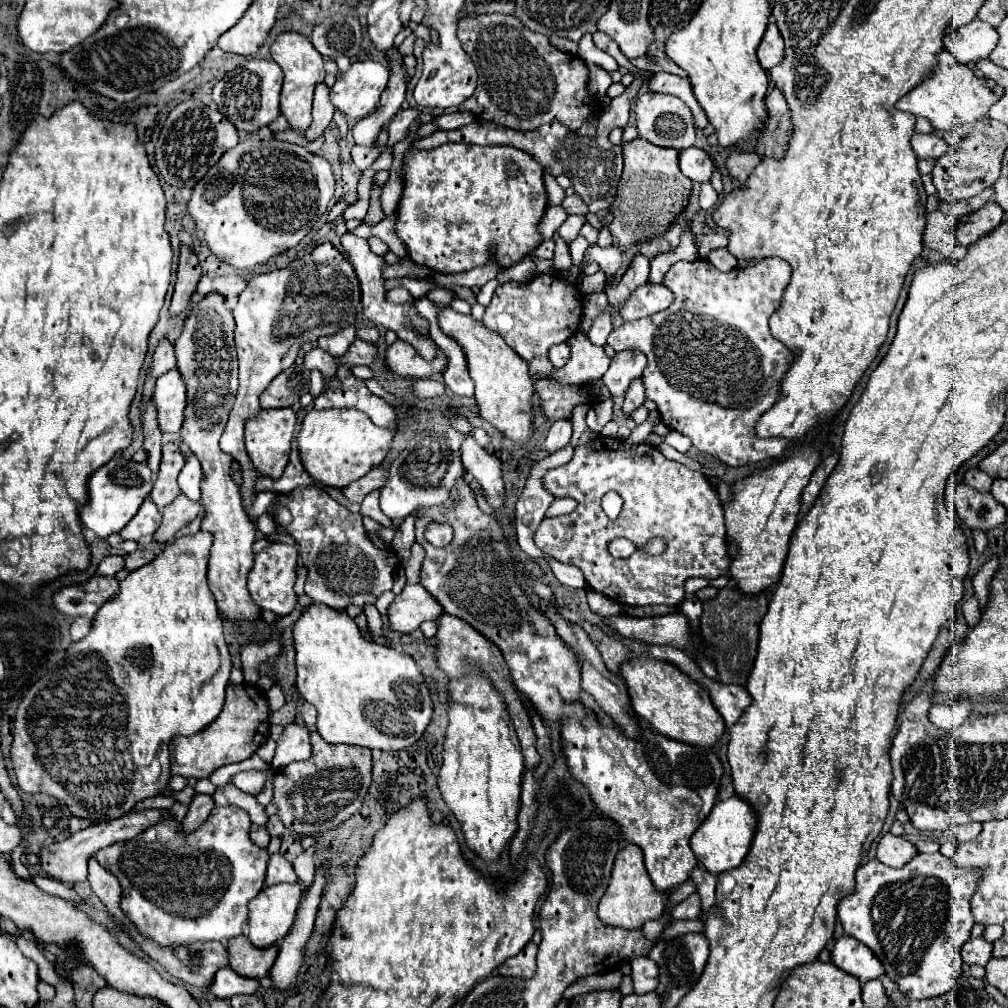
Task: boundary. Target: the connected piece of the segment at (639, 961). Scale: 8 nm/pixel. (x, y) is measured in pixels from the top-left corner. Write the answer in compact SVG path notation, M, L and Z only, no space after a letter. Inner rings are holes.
M642 956L642 958L634 958L630 962L630 976L634 982L634 994L642 996L648 992L654 992L658 986L658 966L654 960Z

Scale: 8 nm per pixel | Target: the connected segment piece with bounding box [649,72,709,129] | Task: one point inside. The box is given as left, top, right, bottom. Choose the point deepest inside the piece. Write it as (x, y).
(663, 82)

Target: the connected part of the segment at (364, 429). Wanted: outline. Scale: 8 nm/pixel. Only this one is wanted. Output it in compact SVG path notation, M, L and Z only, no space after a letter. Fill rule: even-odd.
M310 410L302 420L296 440L304 470L320 484L342 490L382 464L392 448L394 434L394 428L374 426L374 422L358 410Z

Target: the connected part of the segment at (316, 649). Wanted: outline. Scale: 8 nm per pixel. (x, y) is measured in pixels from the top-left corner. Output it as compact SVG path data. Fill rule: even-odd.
M312 604L294 624L296 644L296 688L302 698L316 706L320 736L330 744L354 744L370 750L398 752L416 744L432 720L432 698L424 676L412 656L366 640L356 622L346 614L324 604Z

